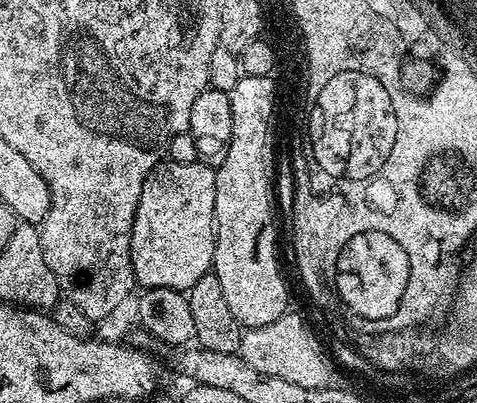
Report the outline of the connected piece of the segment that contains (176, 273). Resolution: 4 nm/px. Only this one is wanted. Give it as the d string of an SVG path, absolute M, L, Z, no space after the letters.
M163 161L152 169L140 193L140 205L132 221L130 260L134 282L139 288L163 287L186 293L200 277L214 266L214 206L216 205L216 170L206 163L169 163Z

